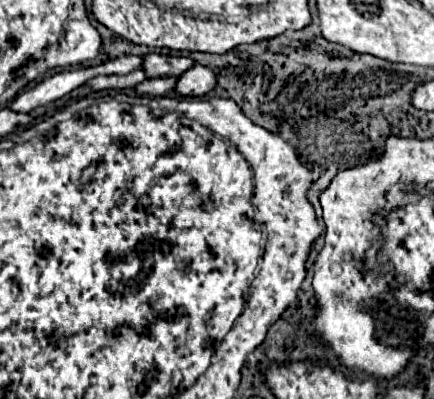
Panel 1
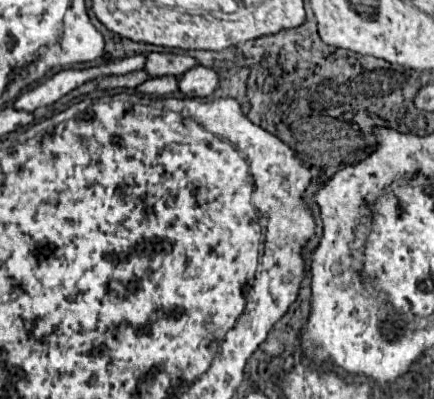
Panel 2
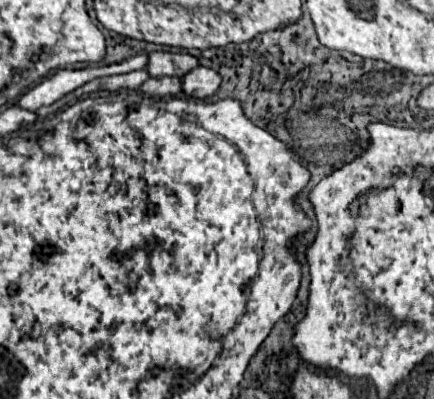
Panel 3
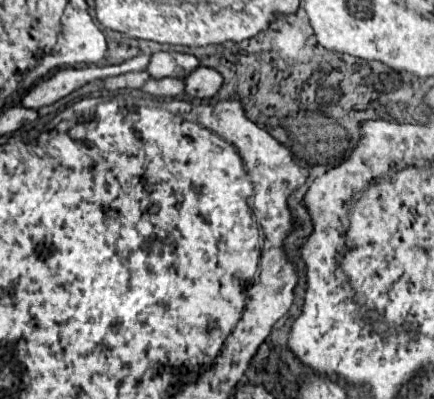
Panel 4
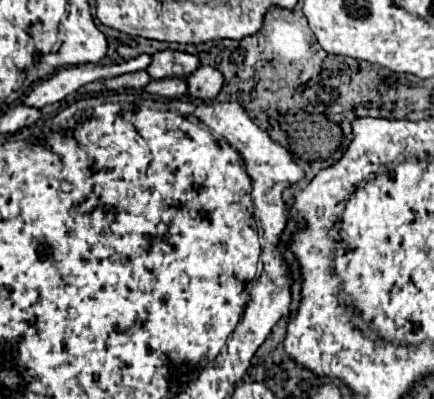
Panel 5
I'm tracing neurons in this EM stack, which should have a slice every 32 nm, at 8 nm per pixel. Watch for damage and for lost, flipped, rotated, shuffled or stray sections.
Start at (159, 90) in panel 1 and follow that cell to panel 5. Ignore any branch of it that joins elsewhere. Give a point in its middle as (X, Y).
(176, 88)

